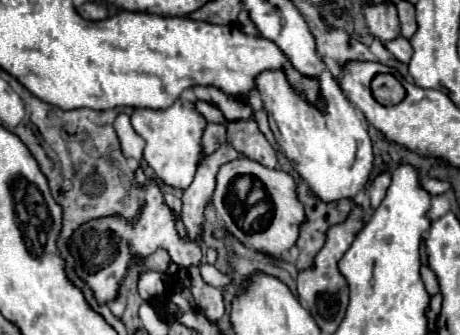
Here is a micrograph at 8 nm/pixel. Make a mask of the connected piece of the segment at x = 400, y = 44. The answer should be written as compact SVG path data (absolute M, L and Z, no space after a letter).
M398 36L398 38L394 38L394 40L384 42L384 46L386 46L388 52L394 54L400 62L406 62L406 64L410 62L410 58L412 58L412 46L410 46L410 42L408 42L406 38Z

